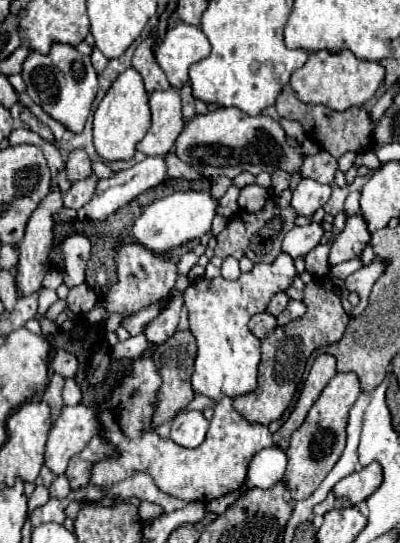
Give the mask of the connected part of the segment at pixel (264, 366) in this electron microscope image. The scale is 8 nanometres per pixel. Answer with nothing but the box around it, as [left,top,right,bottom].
[233,279,351,425]

